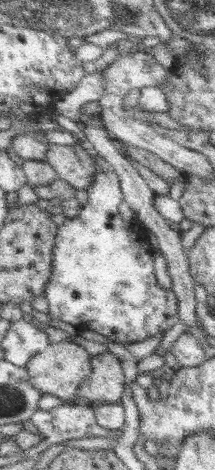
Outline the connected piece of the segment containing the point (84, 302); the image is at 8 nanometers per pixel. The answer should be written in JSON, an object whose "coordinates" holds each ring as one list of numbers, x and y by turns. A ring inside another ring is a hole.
{"coordinates":[[55,104,49,109,49,113,55,113,56,122,63,130,75,135,81,145,95,156,101,168,92,178,92,186,87,190,88,199,82,206,80,214,67,219,60,227,57,249,54,251,53,278,45,292,45,297,49,301,50,316,56,321,75,325,79,329,96,331,122,345,148,340,148,338,162,334,162,331,166,333,172,326,181,322,179,296,174,289,168,290,159,282,155,252,148,241,149,229,138,219,124,220,120,206,126,201,126,197,120,175,112,164,97,151,94,143,88,140,85,131,77,127,76,121,60,114]]}

